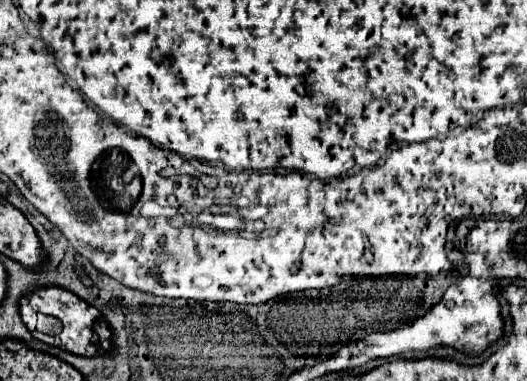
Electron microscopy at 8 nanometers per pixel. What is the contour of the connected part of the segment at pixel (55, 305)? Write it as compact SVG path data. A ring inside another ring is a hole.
M35 286L31 292L23 294L19 298L19 314L21 314L21 320L25 322L25 326L29 328L29 332L39 340L51 344L51 346L57 346L61 350L67 350L67 352L73 352L73 354L81 354L81 356L93 356L93 354L101 354L101 352L111 352L111 332L105 324L105 320L101 318L99 310L93 308L91 304L87 304L85 300L81 300L79 296L75 296L73 292L69 290L63 290L59 286ZM37 312L43 312L43 314L51 314L55 318L61 320L63 324L63 330L61 334L57 336L45 336L45 334L39 334L37 328L35 328L35 314Z

